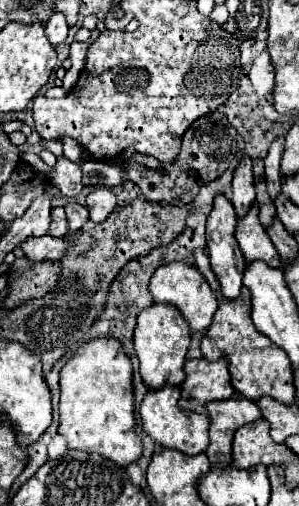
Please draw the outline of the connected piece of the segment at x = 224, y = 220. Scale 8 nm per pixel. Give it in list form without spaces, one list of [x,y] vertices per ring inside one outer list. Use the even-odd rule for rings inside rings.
[[[217,194],[213,200],[213,210],[207,218],[207,250],[209,250],[209,258],[211,258],[211,270],[219,278],[223,296],[227,296],[227,298],[239,296],[241,286],[243,286],[243,272],[245,272],[245,256],[233,234],[235,224],[237,224],[237,214],[235,214],[231,200],[225,194]]]

